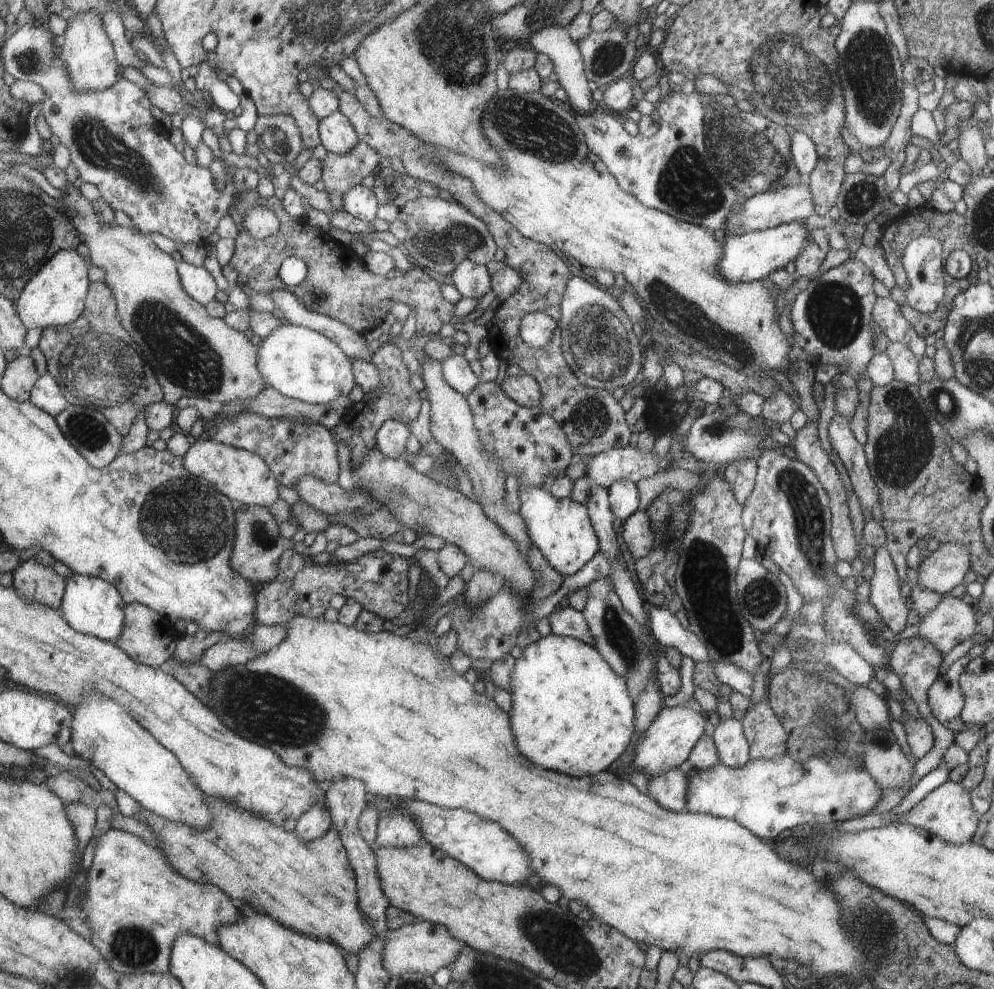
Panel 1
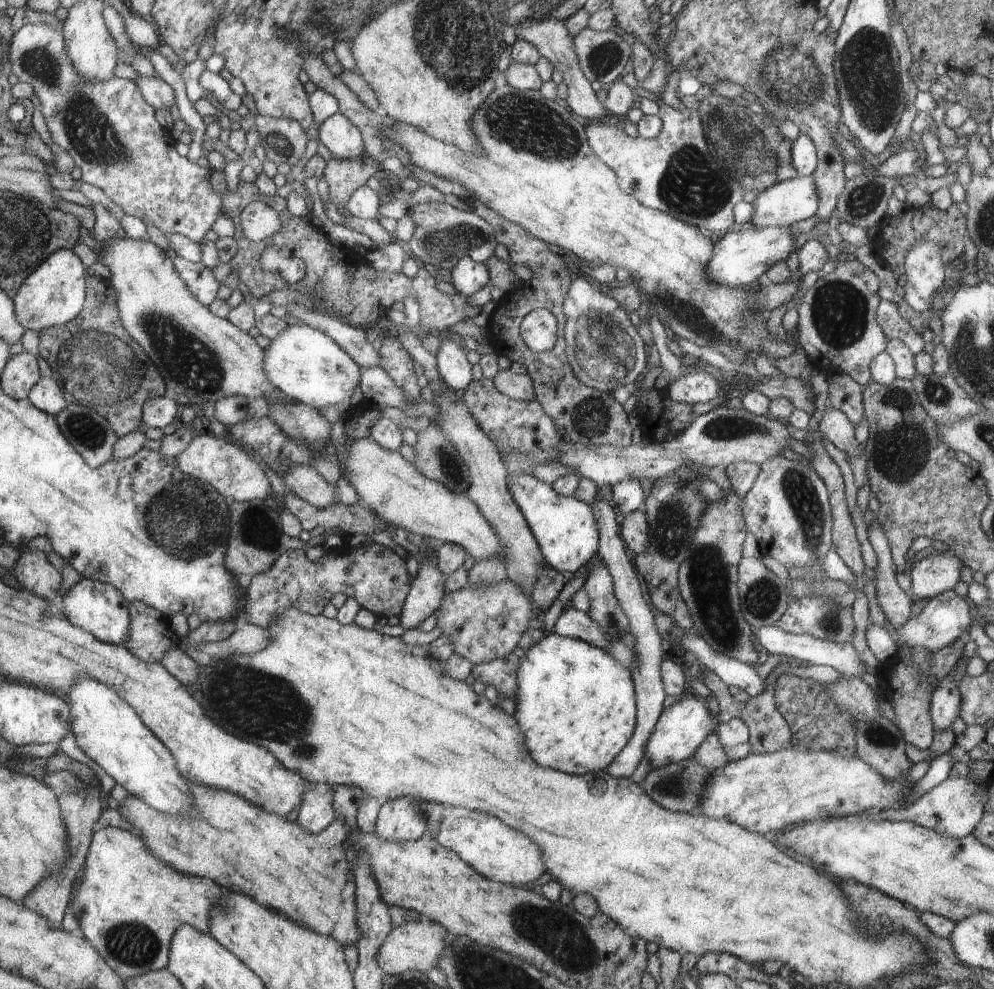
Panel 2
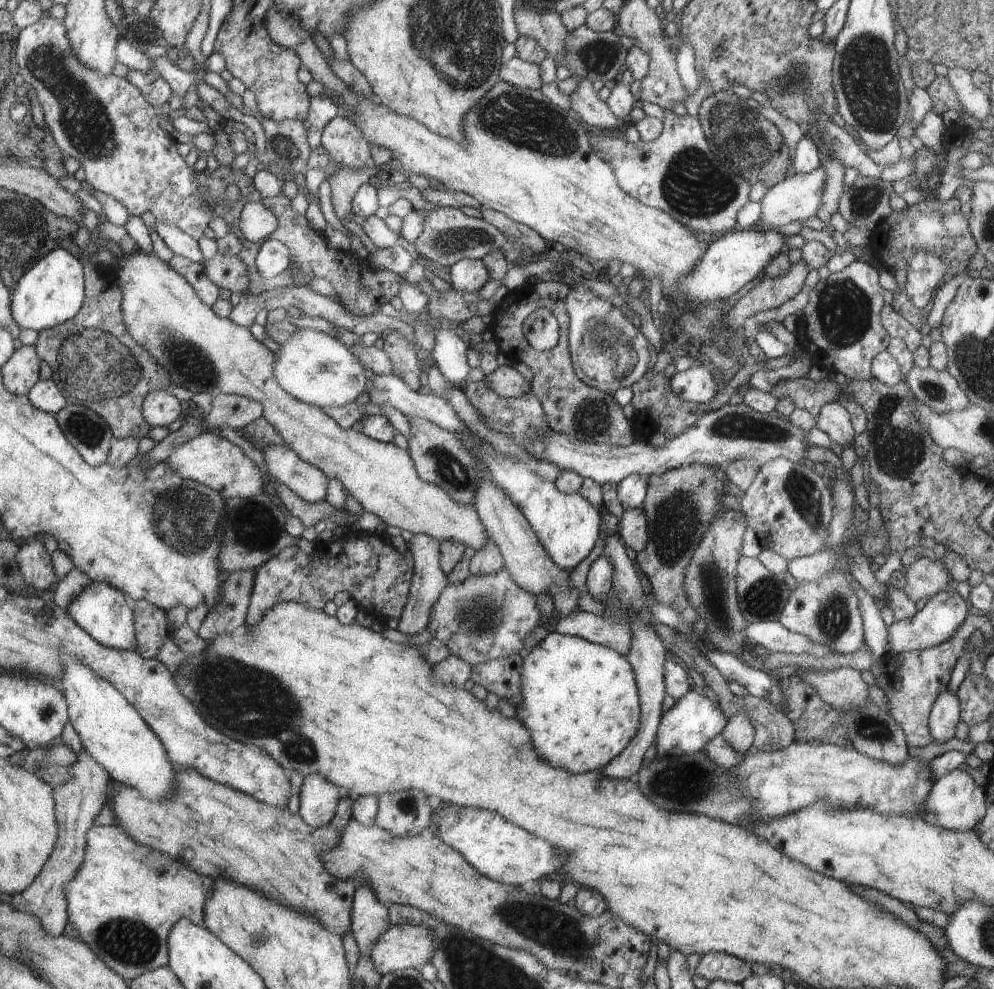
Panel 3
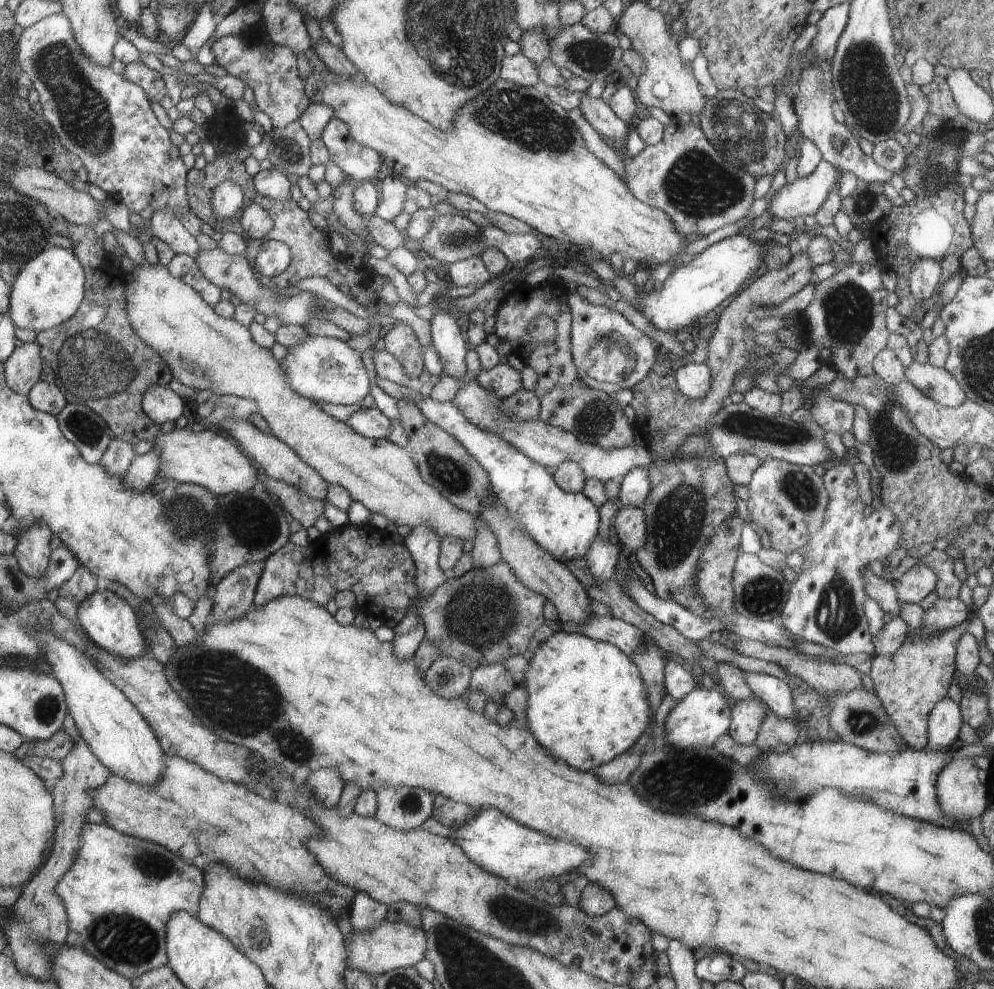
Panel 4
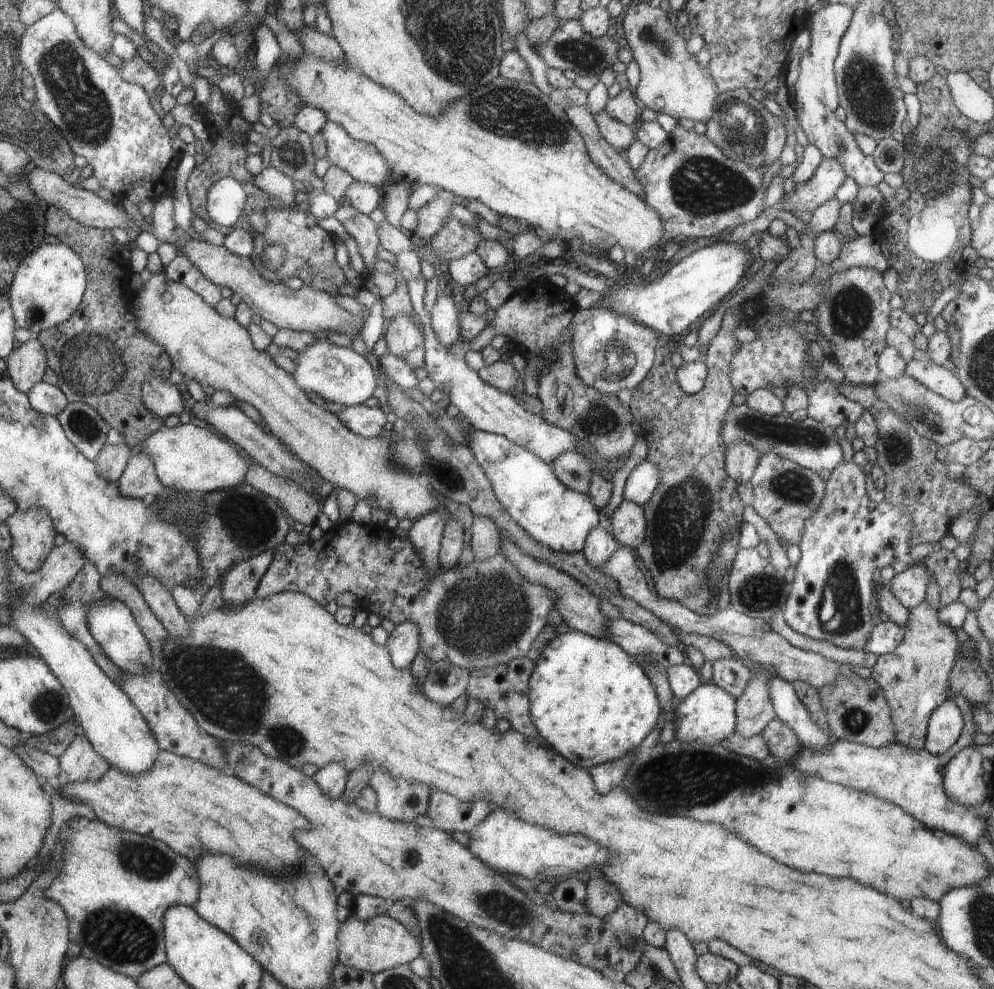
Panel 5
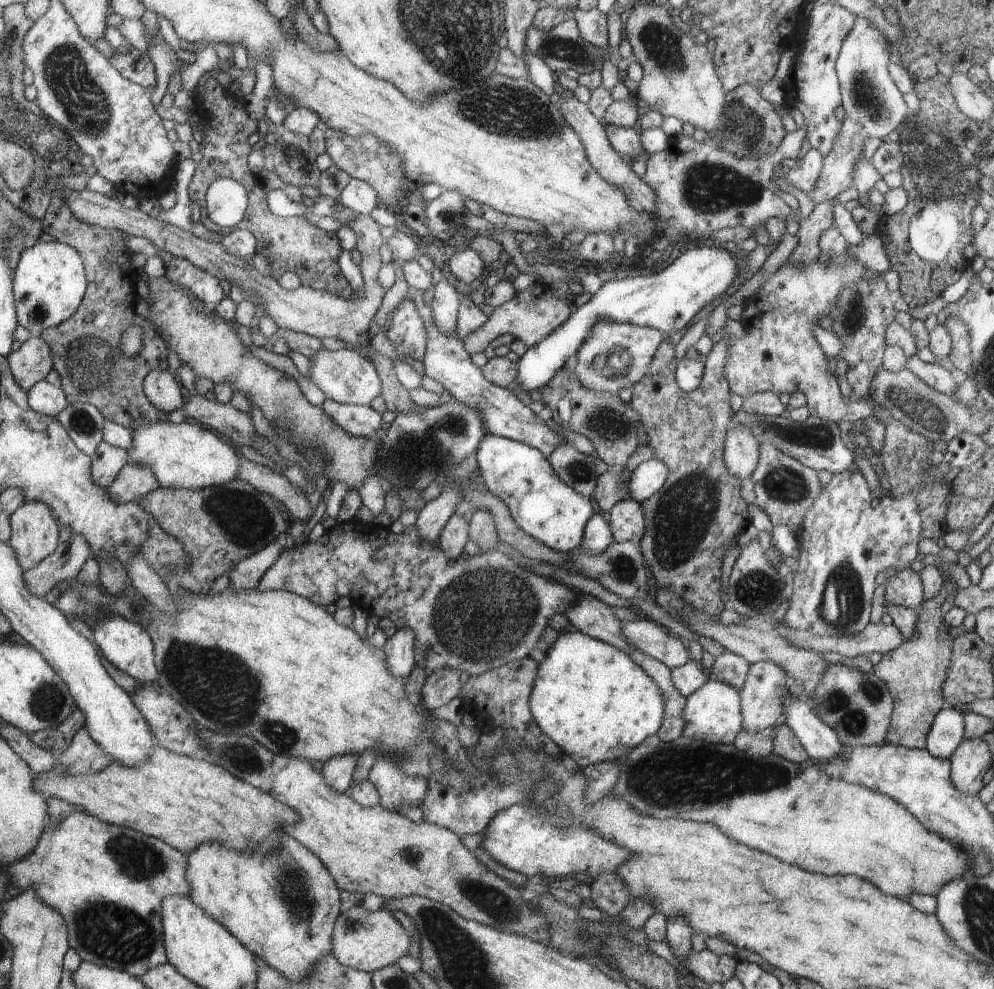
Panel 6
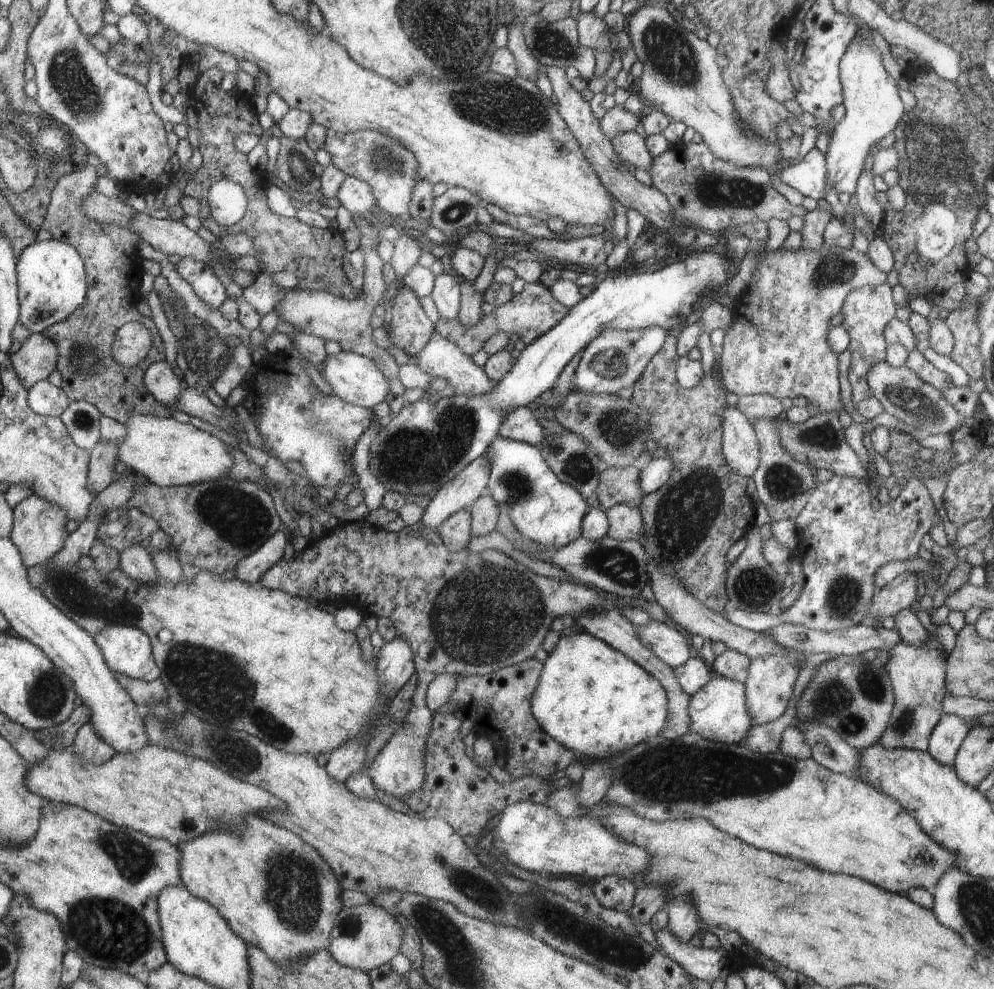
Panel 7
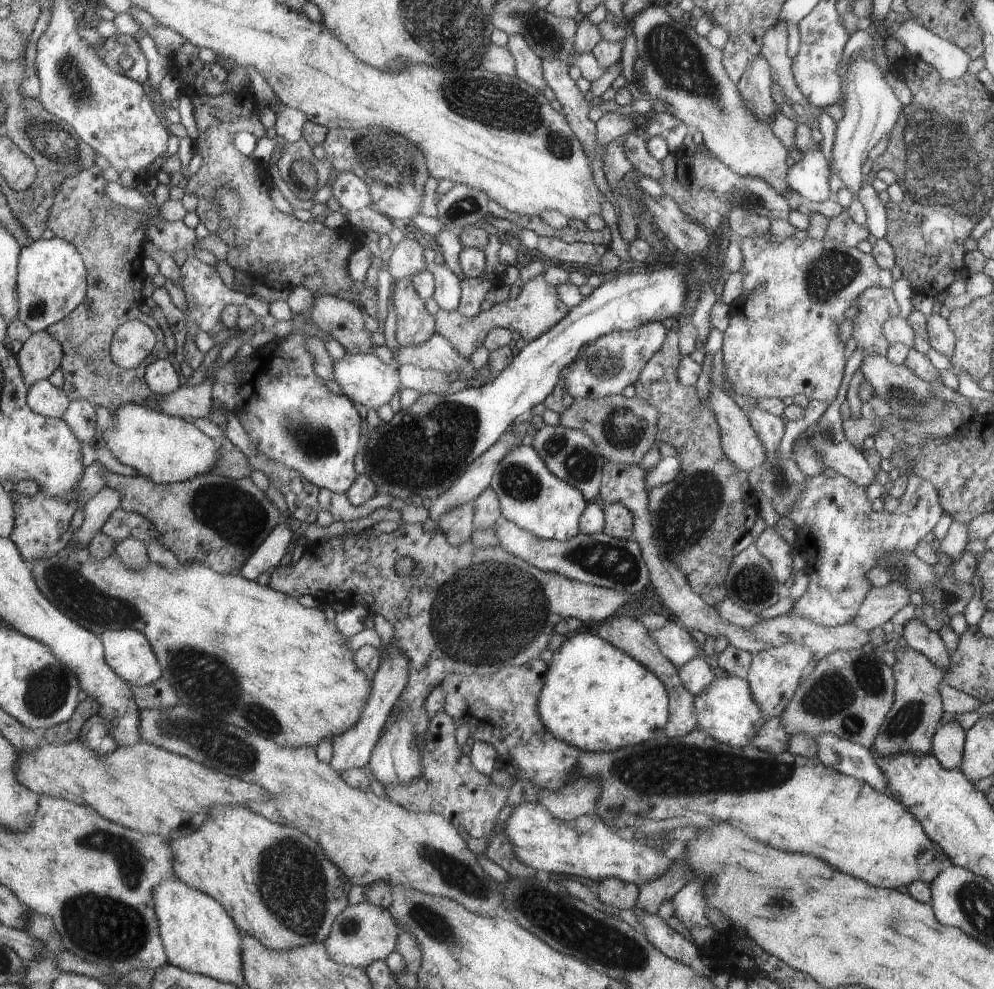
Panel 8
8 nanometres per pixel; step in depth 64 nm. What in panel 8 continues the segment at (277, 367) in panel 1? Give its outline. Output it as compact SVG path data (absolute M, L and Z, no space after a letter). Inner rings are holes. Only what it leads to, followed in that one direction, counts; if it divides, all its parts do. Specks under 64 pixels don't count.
M347 352L341 359L336 359L333 364L333 379L342 388L344 395L367 409L376 409L378 406L388 403L389 400L398 397L404 388L399 368L388 365L376 355L368 353L352 354Z

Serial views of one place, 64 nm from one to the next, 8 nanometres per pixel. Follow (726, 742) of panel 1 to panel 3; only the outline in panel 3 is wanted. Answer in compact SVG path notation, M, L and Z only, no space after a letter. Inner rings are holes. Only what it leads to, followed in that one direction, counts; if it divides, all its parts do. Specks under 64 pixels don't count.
M735 713L729 716L726 728L720 734L736 752L745 755L753 746L756 728L748 713Z

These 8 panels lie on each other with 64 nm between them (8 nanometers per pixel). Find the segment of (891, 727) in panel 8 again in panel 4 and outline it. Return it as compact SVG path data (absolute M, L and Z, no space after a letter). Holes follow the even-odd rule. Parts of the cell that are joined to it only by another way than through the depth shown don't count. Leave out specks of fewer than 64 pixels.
M900 603L899 617L909 624L911 636L894 654L876 655L871 658L870 676L874 681L877 696L882 700L889 717L901 732L906 746L926 749L929 744L928 720L930 711L948 694L948 688L957 672L955 667L956 647L976 611L958 626L938 635L924 635L925 604Z

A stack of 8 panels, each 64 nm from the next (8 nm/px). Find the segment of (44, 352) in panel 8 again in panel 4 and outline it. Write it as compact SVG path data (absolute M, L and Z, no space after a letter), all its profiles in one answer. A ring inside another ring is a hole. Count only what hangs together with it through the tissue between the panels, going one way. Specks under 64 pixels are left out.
M24 343L12 358L5 362L7 380L10 388L22 395L27 395L30 389L41 380L44 366L40 347L34 343Z

